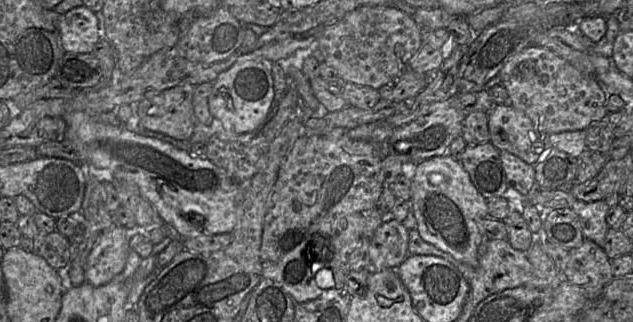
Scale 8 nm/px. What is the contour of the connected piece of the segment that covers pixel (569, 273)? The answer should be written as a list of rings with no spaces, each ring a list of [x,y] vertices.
[[[588,239],[581,246],[569,249],[568,262],[563,273],[566,280],[582,287],[590,300],[600,298],[604,287],[614,278],[612,260],[602,247]]]

